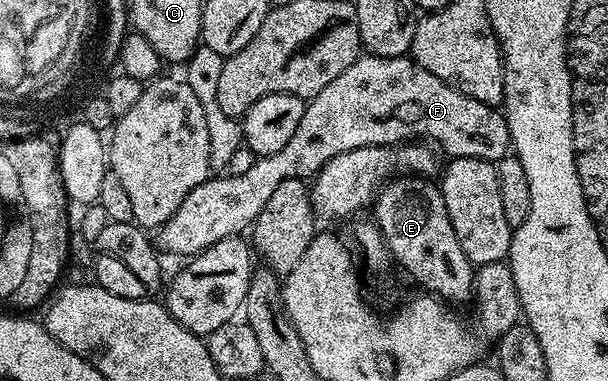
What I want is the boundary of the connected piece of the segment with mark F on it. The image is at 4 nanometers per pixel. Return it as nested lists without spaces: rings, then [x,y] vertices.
[[[361,55],[357,57],[354,63],[350,63],[350,67],[346,67],[346,71],[342,71],[342,75],[338,75],[338,79],[334,79],[334,83],[326,83],[326,87],[322,87],[322,91],[318,91],[318,95],[311,98],[311,100],[305,104],[302,119],[299,121],[298,127],[294,131],[294,135],[290,135],[286,147],[282,147],[282,151],[274,151],[274,155],[270,155],[269,157],[256,157],[255,160],[253,160],[253,165],[250,166],[249,169],[244,169],[241,173],[234,174],[233,177],[224,177],[228,175],[209,176],[208,180],[203,181],[198,187],[194,187],[194,191],[190,191],[190,195],[186,195],[186,199],[182,199],[182,207],[178,207],[178,211],[174,211],[174,215],[170,215],[170,219],[166,219],[166,223],[155,230],[155,244],[163,251],[176,253],[181,259],[191,259],[195,257],[196,254],[201,253],[206,247],[218,243],[218,239],[226,239],[227,237],[235,237],[243,234],[245,230],[258,219],[262,207],[266,207],[270,195],[274,195],[275,189],[278,188],[278,183],[282,183],[286,179],[315,178],[316,174],[320,172],[320,168],[330,159],[334,159],[334,155],[349,153],[352,149],[361,149],[367,145],[416,143],[421,139],[427,139],[433,146],[439,147],[441,150],[444,148],[445,151],[448,152],[447,156],[449,158],[473,157],[474,159],[482,159],[483,161],[490,161],[493,163],[499,161],[501,157],[509,156],[510,146],[512,144],[510,131],[506,127],[506,119],[499,108],[487,105],[486,103],[478,103],[478,99],[470,99],[470,95],[462,95],[462,91],[454,91],[454,87],[442,83],[442,79],[438,79],[438,75],[430,75],[430,71],[426,71],[421,65],[417,65],[416,62],[412,60],[411,56],[374,57],[371,55]]]

